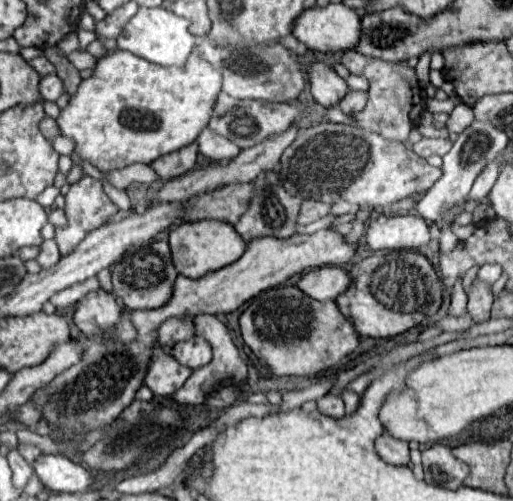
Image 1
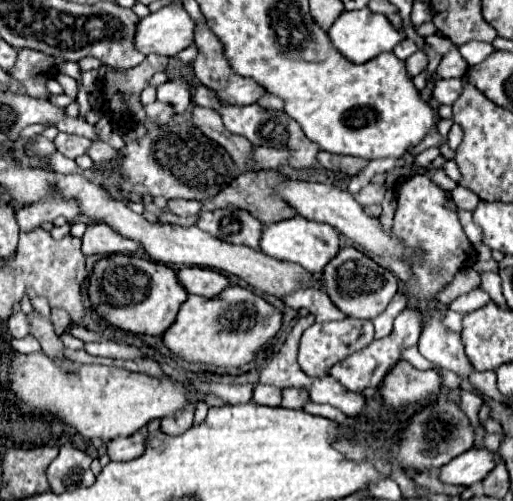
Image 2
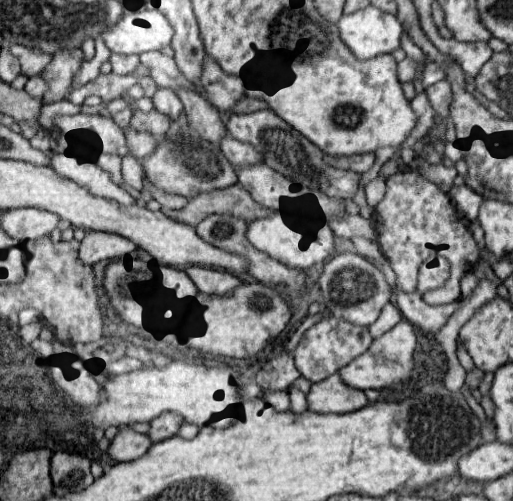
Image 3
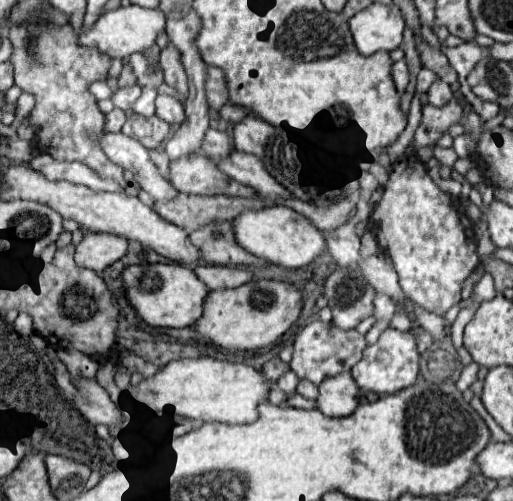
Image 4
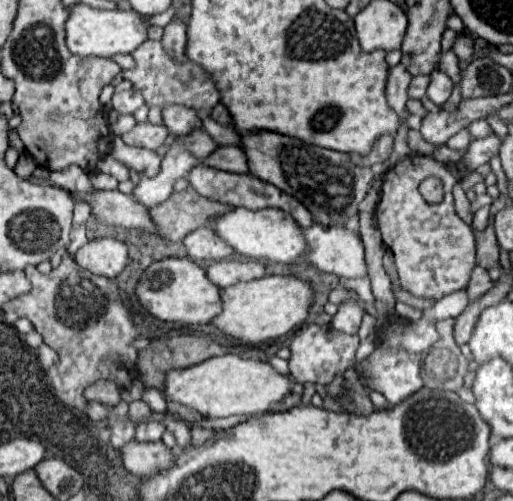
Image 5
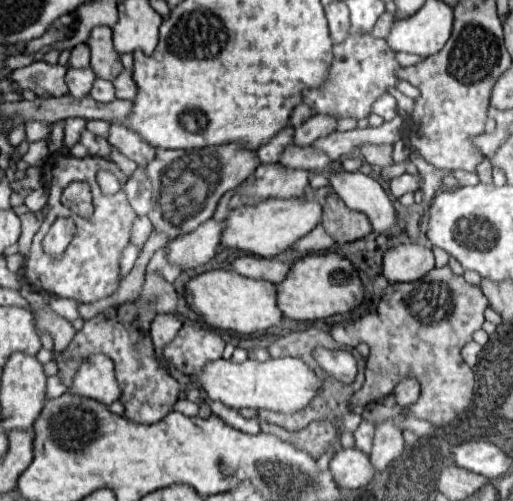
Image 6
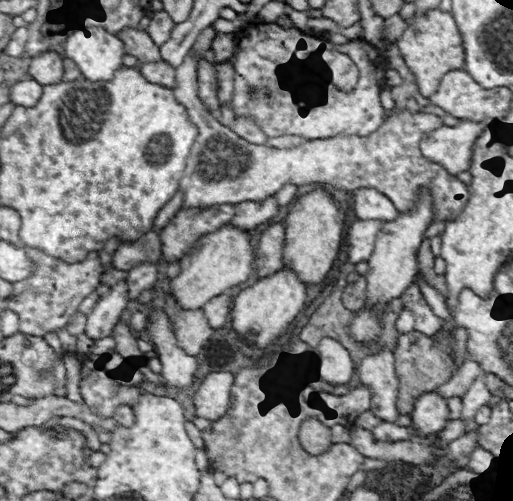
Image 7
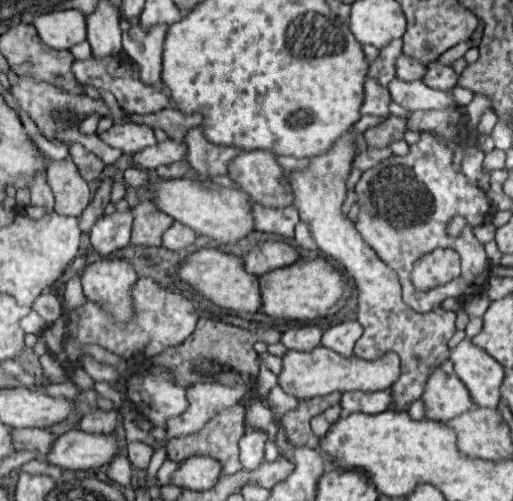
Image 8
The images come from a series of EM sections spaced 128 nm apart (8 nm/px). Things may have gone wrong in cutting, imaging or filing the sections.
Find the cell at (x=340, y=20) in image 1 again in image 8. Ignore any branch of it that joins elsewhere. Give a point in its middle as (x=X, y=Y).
(x=63, y=29)

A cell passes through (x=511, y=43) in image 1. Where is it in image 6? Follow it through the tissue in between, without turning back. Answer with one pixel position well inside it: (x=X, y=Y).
(x=509, y=88)

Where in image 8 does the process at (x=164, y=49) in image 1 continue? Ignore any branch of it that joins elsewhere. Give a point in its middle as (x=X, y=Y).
(x=376, y=19)

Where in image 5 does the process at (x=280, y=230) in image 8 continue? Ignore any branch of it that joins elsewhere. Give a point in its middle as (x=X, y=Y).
(x=338, y=251)

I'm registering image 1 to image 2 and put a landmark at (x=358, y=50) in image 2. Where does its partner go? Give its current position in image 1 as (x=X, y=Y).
(x=154, y=50)

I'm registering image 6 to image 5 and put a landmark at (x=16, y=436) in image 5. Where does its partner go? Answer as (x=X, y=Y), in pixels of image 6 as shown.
(x=496, y=436)

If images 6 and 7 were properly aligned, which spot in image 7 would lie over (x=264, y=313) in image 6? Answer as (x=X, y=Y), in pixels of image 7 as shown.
(x=310, y=284)

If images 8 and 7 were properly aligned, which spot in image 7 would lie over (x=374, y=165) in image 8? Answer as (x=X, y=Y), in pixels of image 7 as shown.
(x=226, y=108)

